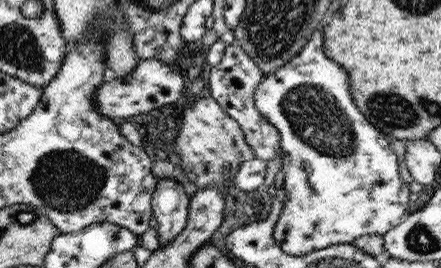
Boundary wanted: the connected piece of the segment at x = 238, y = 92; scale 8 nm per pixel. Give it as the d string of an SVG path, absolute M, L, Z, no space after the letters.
M239 44L225 48L224 57L219 65L208 67L206 95L211 96L237 123L239 123L251 151L255 158L264 162L277 159L283 155L279 132L273 127L255 107L255 88L267 74L263 74L259 67L248 57Z

